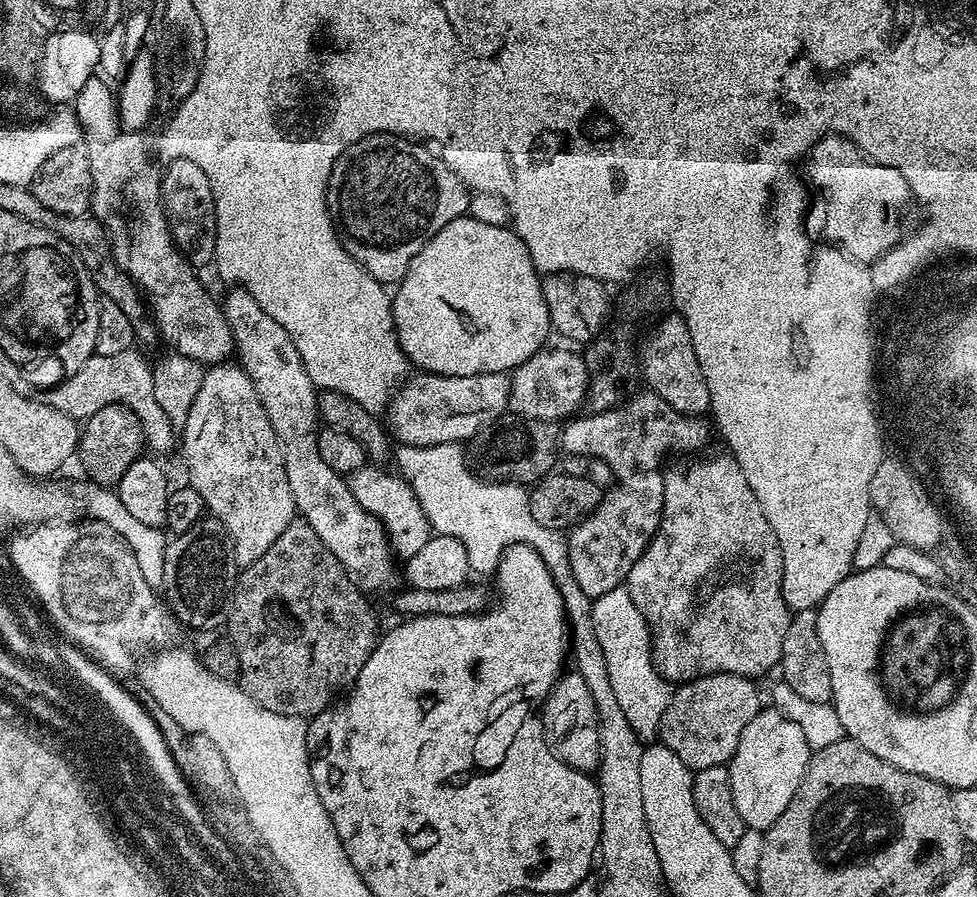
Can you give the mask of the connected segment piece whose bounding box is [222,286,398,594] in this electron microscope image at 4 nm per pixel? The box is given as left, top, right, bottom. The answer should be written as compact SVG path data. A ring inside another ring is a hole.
M232 286L227 290L224 300L222 296L222 307L236 343L234 356L250 378L266 410L266 418L270 418L270 426L280 443L297 513L312 527L314 534L318 534L326 550L338 558L357 588L368 594L391 593L397 587L398 564L396 568L397 561L383 520L358 506L348 489L347 479L330 470L330 466L322 462L322 454L318 454L318 390L306 374L298 346L294 346L290 334L254 302L245 288Z

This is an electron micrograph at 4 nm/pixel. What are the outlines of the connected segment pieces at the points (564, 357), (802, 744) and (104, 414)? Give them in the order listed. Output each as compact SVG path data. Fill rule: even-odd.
M552 347L541 348L511 373L508 407L515 415L535 420L564 422L581 411L588 384L583 355L579 351L571 352L568 348Z
M771 706L765 707L750 726L742 730L742 738L738 738L736 753L727 769L734 806L738 806L738 814L742 814L745 829L766 830L778 822L806 774L809 759L810 749L802 730Z
M120 404L102 406L98 414L89 416L83 421L78 445L78 461L88 471L87 479L93 484L101 486L115 486L119 484L122 474L130 470L135 460L141 459L145 451L144 431L140 428L138 418L129 408Z

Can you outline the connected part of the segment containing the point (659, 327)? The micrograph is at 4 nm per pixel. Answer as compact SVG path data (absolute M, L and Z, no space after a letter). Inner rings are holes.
M679 314L671 315L665 315L641 343L641 377L644 382L646 380L645 385L651 392L658 394L674 410L683 415L704 416L712 406L710 386L706 386L706 378L702 378L702 366L698 366L698 354L694 354L684 317Z

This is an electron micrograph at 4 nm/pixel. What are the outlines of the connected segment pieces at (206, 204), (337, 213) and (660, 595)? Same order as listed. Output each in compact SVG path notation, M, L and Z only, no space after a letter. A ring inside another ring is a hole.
M186 158L169 160L166 167L160 178L160 200L164 203L168 232L189 264L211 265L216 259L216 207L210 178L202 174L202 169L195 162Z
M375 132L350 145L332 167L328 179L328 212L344 241L344 250L353 256L373 278L385 286L404 279L410 262L450 222L469 211L470 189L446 166L446 162L427 143L389 132Z
M730 454L712 456L709 460L700 460L697 464L684 464L673 472L665 471L664 475L664 508L661 510L660 527L652 536L648 549L634 562L626 581L630 598L634 598L634 606L644 616L648 630L652 633L652 660L656 663L656 671L669 682L687 682L697 680L699 676L709 676L725 672L749 678L761 678L768 671L775 669L780 662L782 646L786 642L786 634L792 625L793 611L789 608L782 594L782 554L778 546L778 538L774 530L770 530L770 522L766 522L766 514L762 506L758 506L758 498L754 498L754 490L750 490L750 482L746 482L746 474L738 466L738 462Z

